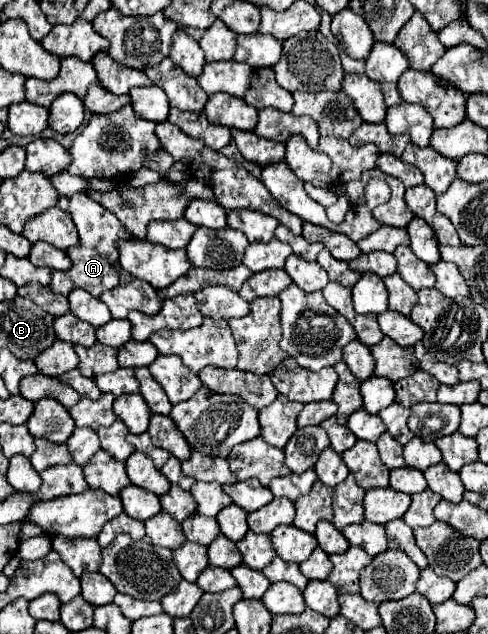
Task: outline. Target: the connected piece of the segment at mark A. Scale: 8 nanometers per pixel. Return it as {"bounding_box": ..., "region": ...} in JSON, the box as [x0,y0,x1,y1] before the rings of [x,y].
{"bounding_box":[50,192,134,296],"region":[[[78,192],[70,196],[70,208],[68,212],[72,214],[72,220],[78,228],[80,234],[80,242],[78,246],[72,246],[72,250],[66,250],[66,254],[72,260],[72,268],[66,272],[56,272],[52,270],[52,280],[50,280],[50,288],[56,294],[68,296],[72,288],[82,288],[86,292],[90,292],[92,296],[100,296],[102,292],[118,286],[118,272],[120,272],[120,262],[118,262],[118,252],[116,252],[116,242],[120,238],[134,238],[130,236],[124,226],[120,226],[120,222],[108,212],[104,210],[104,206],[100,206],[98,202],[92,202],[92,198],[86,192]]]}

